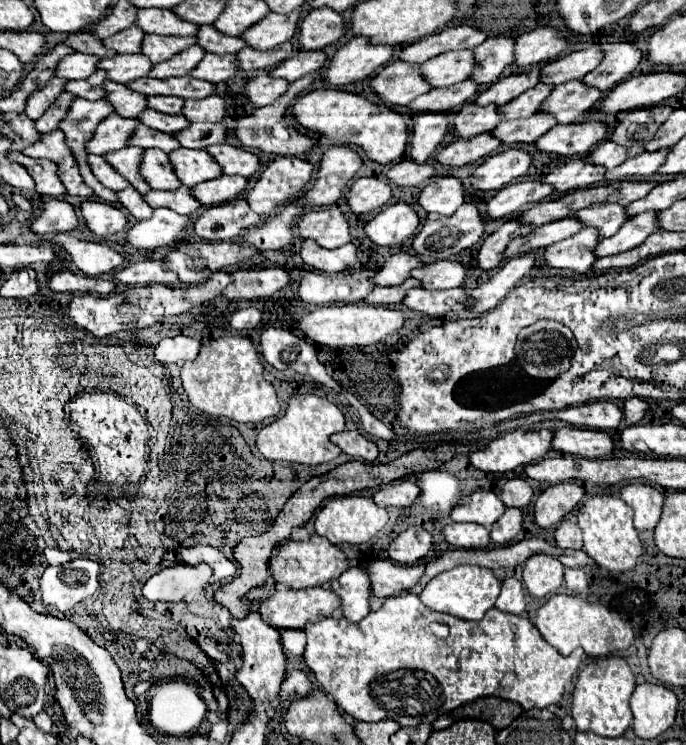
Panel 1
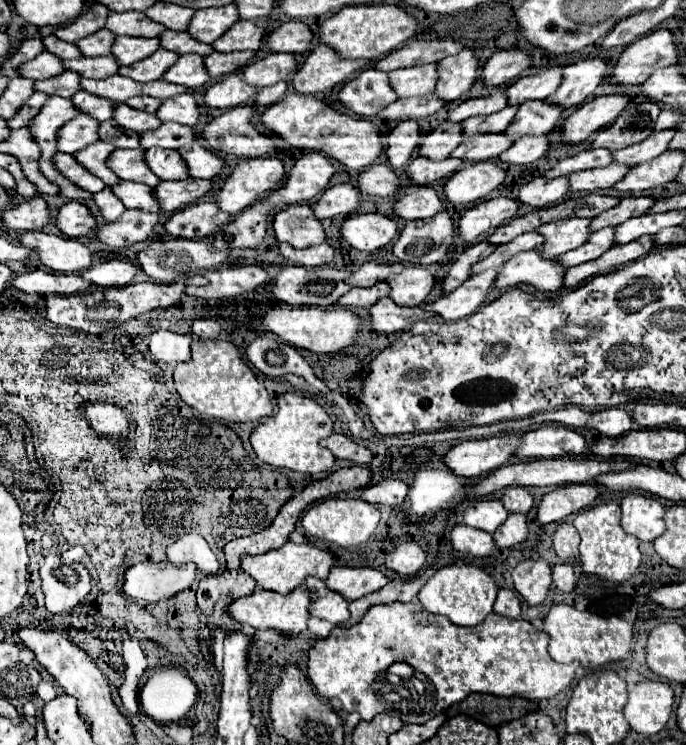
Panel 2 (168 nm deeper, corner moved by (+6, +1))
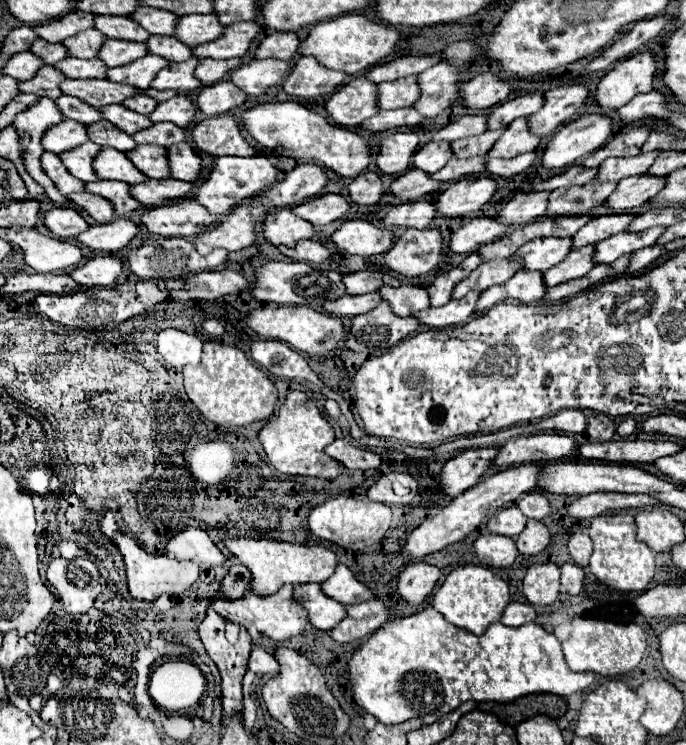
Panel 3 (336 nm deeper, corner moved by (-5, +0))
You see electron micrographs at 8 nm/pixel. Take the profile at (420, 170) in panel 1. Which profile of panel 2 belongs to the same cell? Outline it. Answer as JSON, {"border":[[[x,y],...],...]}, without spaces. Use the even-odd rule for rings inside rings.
{"border":[[[373,165],[359,173],[357,187],[363,195],[377,195],[377,197],[391,197],[399,189],[399,177],[393,169],[385,165]]]}

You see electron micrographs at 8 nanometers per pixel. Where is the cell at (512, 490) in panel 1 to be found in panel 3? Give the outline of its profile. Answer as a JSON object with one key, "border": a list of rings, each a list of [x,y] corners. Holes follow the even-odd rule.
{"border":[[[528,492],[524,494],[516,506],[522,510],[522,514],[526,518],[534,518],[534,520],[542,520],[548,512],[550,512],[550,504],[546,500],[546,496],[542,496],[540,492]]]}

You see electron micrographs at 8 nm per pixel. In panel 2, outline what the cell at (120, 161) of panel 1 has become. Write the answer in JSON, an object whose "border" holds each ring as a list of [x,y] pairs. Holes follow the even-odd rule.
{"border":[[[97,141],[97,143],[85,147],[83,151],[75,151],[73,157],[83,169],[97,175],[103,183],[109,185],[109,183],[119,183],[117,175],[113,175],[113,171],[107,171],[107,167],[105,167],[105,159],[109,157],[109,151],[113,151],[113,149],[115,147],[105,141]]]}

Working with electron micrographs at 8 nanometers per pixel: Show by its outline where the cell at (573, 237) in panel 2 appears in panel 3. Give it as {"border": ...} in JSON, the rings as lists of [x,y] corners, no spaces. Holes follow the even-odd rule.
{"border":[[[540,238],[540,240],[530,240],[528,244],[524,244],[516,254],[524,258],[524,268],[526,270],[548,270],[554,264],[558,264],[560,260],[564,260],[564,256],[568,256],[568,252],[572,252],[572,238]]]}

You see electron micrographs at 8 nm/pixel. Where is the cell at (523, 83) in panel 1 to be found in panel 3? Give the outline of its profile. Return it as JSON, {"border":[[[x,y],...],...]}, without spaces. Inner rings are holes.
{"border":[[[470,114],[470,116],[462,116],[456,122],[450,122],[444,128],[440,128],[434,134],[434,140],[454,142],[458,138],[482,134],[482,132],[486,132],[486,128],[488,128],[488,116],[484,116],[484,114]]]}

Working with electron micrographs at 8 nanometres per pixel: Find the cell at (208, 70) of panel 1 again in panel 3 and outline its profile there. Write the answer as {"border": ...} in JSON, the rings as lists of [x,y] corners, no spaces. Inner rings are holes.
{"border":[[[196,58],[170,64],[168,68],[158,72],[158,76],[152,80],[150,86],[156,90],[174,90],[174,92],[192,94],[192,92],[202,88],[200,80],[196,80],[196,76],[194,76],[196,64],[198,64]]]}

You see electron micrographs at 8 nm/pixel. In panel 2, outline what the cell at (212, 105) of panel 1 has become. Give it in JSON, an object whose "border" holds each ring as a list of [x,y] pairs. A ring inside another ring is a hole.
{"border":[[[181,93],[181,95],[175,95],[171,99],[165,99],[159,105],[155,115],[161,121],[175,121],[175,123],[193,127],[199,121],[199,107],[197,107],[197,101],[191,93]]]}

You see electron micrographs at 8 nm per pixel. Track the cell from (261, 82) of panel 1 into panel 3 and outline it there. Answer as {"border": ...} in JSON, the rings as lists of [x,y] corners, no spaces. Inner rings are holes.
{"border":[[[222,80],[212,86],[204,86],[202,92],[198,94],[196,106],[206,116],[218,116],[218,114],[226,114],[226,112],[242,106],[246,102],[246,98],[248,98],[248,94],[240,92],[240,88],[236,88],[236,84],[232,84],[230,80]]]}

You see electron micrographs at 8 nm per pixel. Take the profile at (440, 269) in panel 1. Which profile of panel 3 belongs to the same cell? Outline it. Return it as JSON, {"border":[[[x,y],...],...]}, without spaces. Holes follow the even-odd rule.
{"border":[[[386,284],[380,288],[380,294],[390,302],[392,310],[398,316],[412,316],[414,312],[426,310],[430,306],[428,290],[422,284],[402,284],[398,288]]]}

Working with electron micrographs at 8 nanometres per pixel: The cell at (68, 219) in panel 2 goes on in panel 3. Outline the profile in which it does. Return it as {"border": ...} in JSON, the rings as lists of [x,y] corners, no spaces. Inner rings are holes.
{"border":[[[52,208],[46,214],[44,224],[48,226],[48,230],[58,236],[58,238],[76,238],[80,232],[88,230],[88,222],[80,216],[80,212],[76,212],[74,208]]]}

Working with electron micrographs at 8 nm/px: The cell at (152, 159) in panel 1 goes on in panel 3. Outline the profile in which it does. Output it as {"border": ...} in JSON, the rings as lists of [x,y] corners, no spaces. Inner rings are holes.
{"border":[[[110,146],[102,148],[96,156],[94,170],[102,180],[124,180],[128,184],[142,184],[144,180],[148,180],[144,172],[136,170],[134,164],[130,164],[124,152]]]}

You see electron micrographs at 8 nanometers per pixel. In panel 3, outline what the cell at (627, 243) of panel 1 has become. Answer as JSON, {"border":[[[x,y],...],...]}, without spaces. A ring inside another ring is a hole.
{"border":[[[594,244],[572,250],[562,262],[558,262],[556,266],[544,272],[546,286],[556,286],[556,284],[586,276],[596,266],[596,262],[592,260],[592,252],[596,252]]]}

